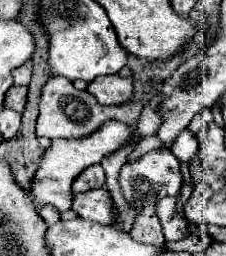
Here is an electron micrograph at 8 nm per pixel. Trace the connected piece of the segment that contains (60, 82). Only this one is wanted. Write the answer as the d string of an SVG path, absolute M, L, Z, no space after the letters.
M51 77L41 93L41 113L37 119L37 137L47 137L47 139L81 139L85 135L91 135L101 127L101 123L109 119L121 119L121 123L137 123L137 115L141 113L141 103L125 103L125 105L115 105L115 107L105 107L99 105L93 95L87 91L79 91L73 87L73 83L65 77Z

